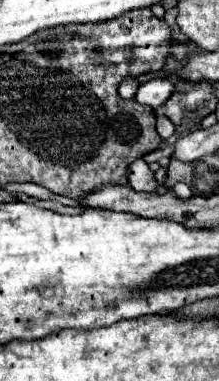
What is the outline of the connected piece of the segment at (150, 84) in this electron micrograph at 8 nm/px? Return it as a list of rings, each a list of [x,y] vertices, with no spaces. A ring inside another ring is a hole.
[[[155,77],[155,79],[149,79],[147,83],[139,85],[135,99],[141,105],[157,109],[171,97],[171,93],[173,93],[173,83],[165,77]]]

